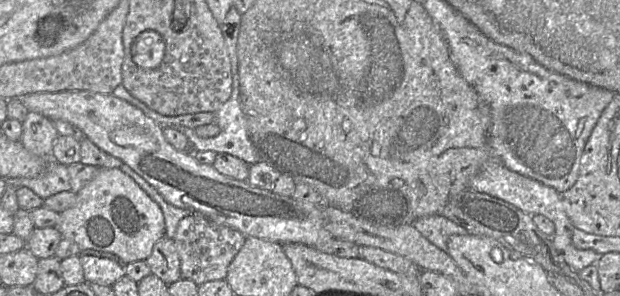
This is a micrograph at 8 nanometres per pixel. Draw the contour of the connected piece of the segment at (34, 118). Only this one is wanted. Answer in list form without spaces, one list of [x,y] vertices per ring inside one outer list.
[[[29,112],[22,121],[20,142],[37,156],[50,157],[58,136],[53,121],[39,113]]]

